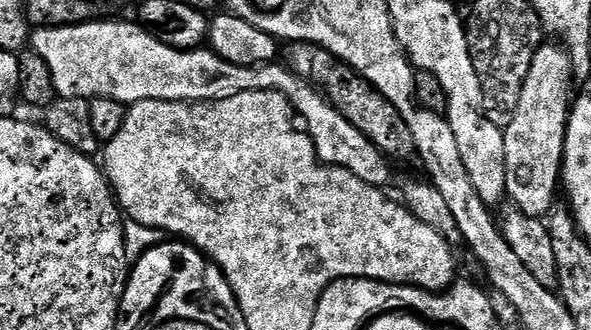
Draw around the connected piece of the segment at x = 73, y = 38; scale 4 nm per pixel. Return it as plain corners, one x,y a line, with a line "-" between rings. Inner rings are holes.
133,21
130,23
97,22
76,23
70,27
42,27
32,32
32,50
36,51
39,57
43,57
43,61
47,61
47,69
51,69
51,77
55,81
55,89
60,98
79,97
91,100
98,97
111,97
126,105
148,99
172,103
199,103
235,97
235,93
244,91
278,91
287,96
292,103
294,112
299,116
304,130
312,139
317,158
322,163
330,167
342,167
344,171
350,171
355,179
369,183
375,188
388,188
390,160
386,159
385,154
374,143
367,141
367,137
363,137
363,133
359,133
359,129
355,129
351,121
342,117
317,88
293,74
288,66
277,63
269,63
265,67
231,65
231,61
223,61
223,57
208,49
176,51
174,47
163,45
163,41
159,41
144,27

